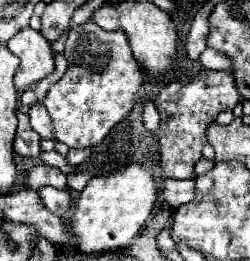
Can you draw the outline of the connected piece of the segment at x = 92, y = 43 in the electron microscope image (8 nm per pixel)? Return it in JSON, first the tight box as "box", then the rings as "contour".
{"box":[44,21,144,149],"contour":[[[88,21],[78,27],[72,25],[64,47],[64,57],[68,59],[68,71],[58,83],[54,83],[48,89],[48,95],[44,99],[44,105],[54,125],[54,139],[66,143],[68,147],[78,147],[78,149],[98,145],[110,133],[110,129],[124,117],[128,117],[130,111],[134,109],[138,91],[144,87],[144,75],[140,71],[138,61],[132,55],[126,33],[122,29],[104,31],[94,21]]]}

